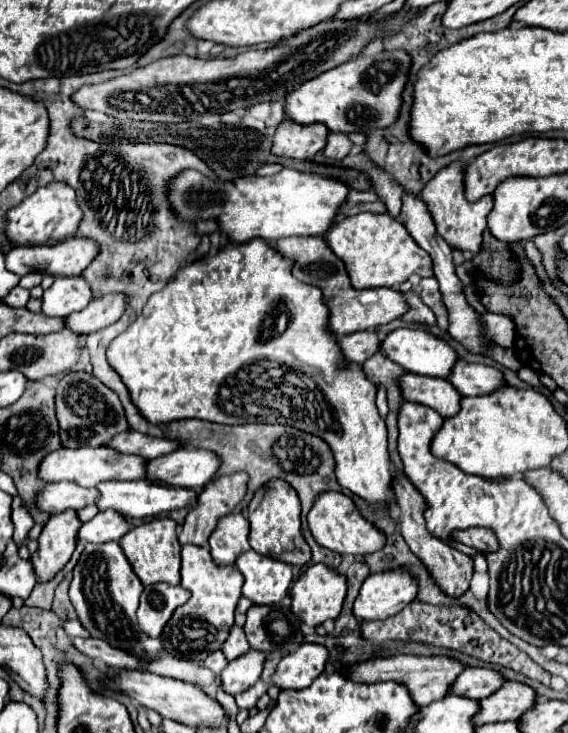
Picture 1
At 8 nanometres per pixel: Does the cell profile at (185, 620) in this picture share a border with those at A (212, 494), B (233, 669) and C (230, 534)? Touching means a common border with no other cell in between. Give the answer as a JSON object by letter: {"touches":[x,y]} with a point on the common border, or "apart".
{"A":{"touches":[195,544]},"B":"apart","C":{"touches":[214,561]}}

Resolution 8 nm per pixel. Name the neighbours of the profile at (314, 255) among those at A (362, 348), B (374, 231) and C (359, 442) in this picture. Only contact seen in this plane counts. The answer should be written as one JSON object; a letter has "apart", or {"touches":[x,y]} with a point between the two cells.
{"A":{"touches":[355,332]},"B":{"touches":[340,260]},"C":{"touches":[306,284]}}

